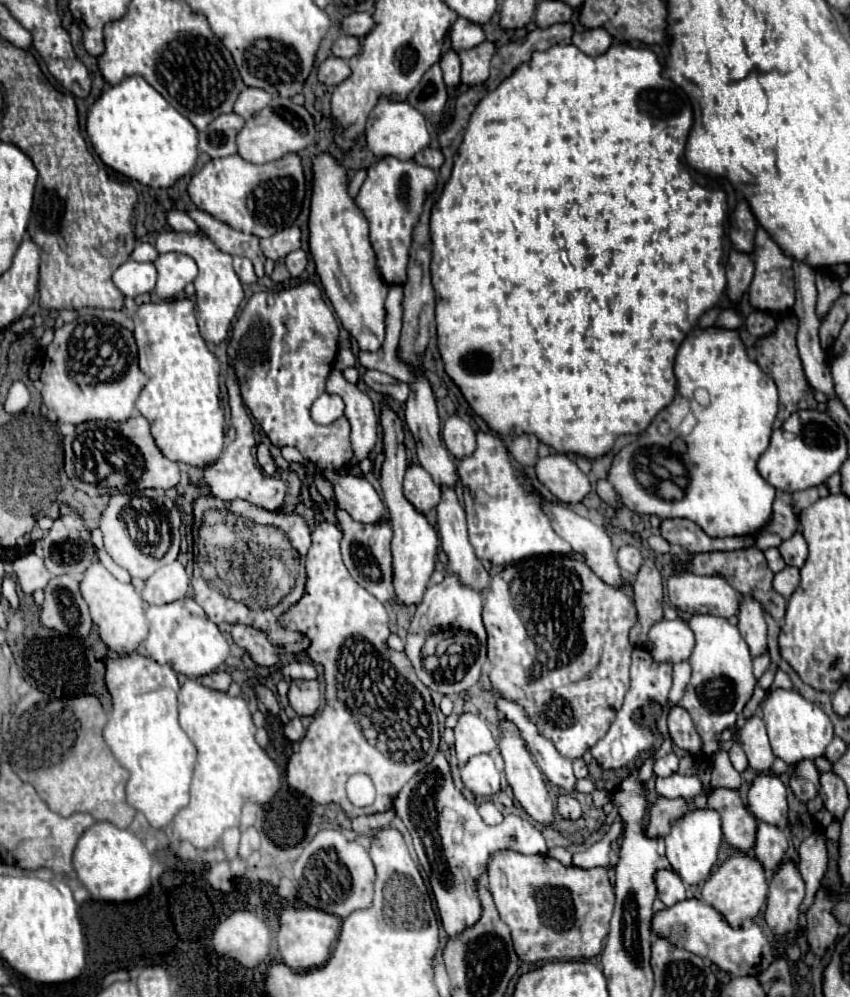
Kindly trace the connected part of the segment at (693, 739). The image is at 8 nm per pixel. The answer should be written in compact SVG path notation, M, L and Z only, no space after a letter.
M679 704L671 706L667 714L667 726L669 726L669 736L673 738L673 744L677 744L679 748L695 756L701 752L701 738L685 708L681 708Z

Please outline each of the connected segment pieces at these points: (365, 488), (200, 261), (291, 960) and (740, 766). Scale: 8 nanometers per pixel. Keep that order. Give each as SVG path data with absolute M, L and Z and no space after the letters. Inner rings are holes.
M323 470L323 476L333 484L339 508L353 520L361 524L377 524L387 516L379 494L363 476L353 476L351 472L341 474L335 470Z
M199 228L199 232L195 234L187 234L187 232L163 232L157 242L155 242L157 250L163 254L167 250L175 250L181 254L191 256L197 266L199 266L199 274L195 278L195 290L197 290L197 322L199 322L199 330L201 336L207 342L223 342L229 336L231 330L231 322L239 310L239 304L243 300L243 286L241 280L237 278L237 274L233 272L231 260L233 256L221 252L215 248L215 244L211 242L211 238Z
M315 908L283 910L281 928L277 934L277 946L282 962L297 972L309 970L311 966L323 966L323 962L327 962L327 958L331 956L333 944L339 934L339 926L341 920L323 910L315 910ZM295 920L297 920L297 928L295 928Z
M733 744L733 746L729 748L729 758L731 758L731 764L733 764L733 768L735 768L737 772L743 772L743 770L747 768L747 756L745 756L745 752L741 750L739 744Z

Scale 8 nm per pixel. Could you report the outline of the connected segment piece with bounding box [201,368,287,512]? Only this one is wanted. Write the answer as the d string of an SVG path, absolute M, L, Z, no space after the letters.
M229 368L229 378L227 378L227 390L229 390L229 404L231 404L231 424L237 430L235 440L223 450L223 454L209 466L205 466L203 476L201 476L201 484L209 486L211 496L221 498L225 502L233 502L233 500L247 500L253 506L261 506L263 510L269 512L277 512L283 508L285 504L285 482L277 476L267 476L263 470L257 468L255 456L253 456L253 446L255 446L255 438L253 438L253 424L247 416L247 410L243 408L243 400L239 394L239 386L237 386L237 378L235 372Z

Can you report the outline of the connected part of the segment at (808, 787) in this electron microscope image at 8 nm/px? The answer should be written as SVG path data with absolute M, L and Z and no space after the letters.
M803 760L795 766L795 772L791 774L789 782L795 798L799 802L809 802L819 794L819 774L811 760Z

